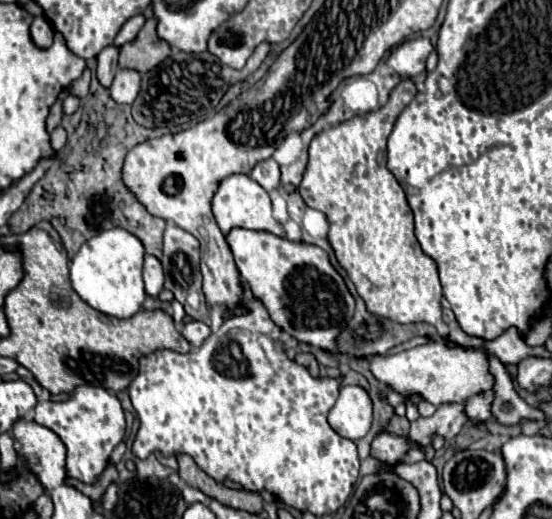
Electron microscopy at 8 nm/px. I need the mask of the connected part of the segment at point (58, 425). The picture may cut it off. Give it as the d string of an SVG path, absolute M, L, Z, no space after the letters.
M79 385L65 401L37 403L33 409L35 423L51 427L67 447L67 475L85 483L93 483L109 463L113 447L125 435L125 415L119 399L103 387Z

